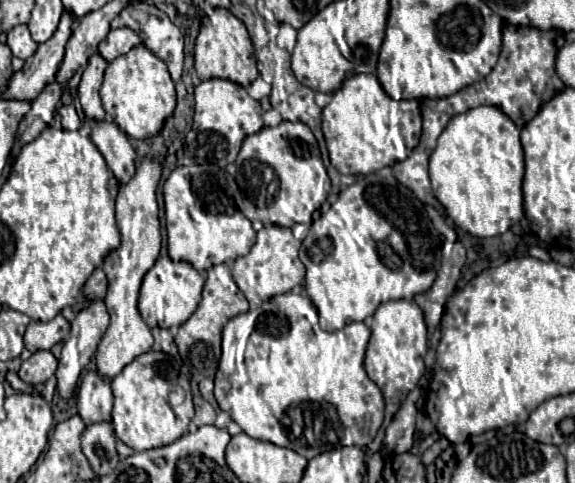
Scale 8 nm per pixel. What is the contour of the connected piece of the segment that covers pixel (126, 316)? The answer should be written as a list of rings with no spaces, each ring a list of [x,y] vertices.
[[[142,159],[136,169],[136,175],[126,183],[120,185],[116,197],[116,225],[122,233],[122,245],[112,251],[102,269],[108,279],[108,293],[106,293],[106,309],[110,313],[110,325],[98,345],[96,351],[96,371],[98,375],[110,381],[116,377],[124,365],[128,365],[134,357],[152,349],[152,333],[150,327],[142,321],[138,313],[138,291],[142,277],[154,265],[160,253],[160,221],[158,221],[158,203],[156,203],[156,187],[160,181],[162,167],[150,159]]]

